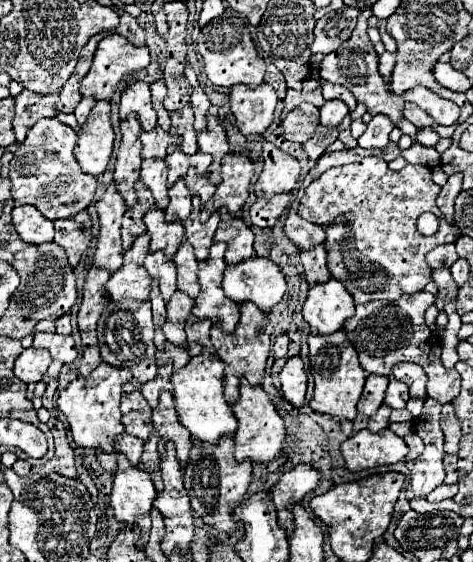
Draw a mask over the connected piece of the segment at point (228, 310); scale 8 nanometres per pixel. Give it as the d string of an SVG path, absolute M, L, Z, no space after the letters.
M214 243L210 247L208 259L200 263L200 271L198 271L200 293L196 297L196 305L192 313L198 319L210 319L226 333L232 333L238 325L240 311L238 311L238 305L230 301L222 289L222 275L226 269L224 253L226 253L226 245Z

